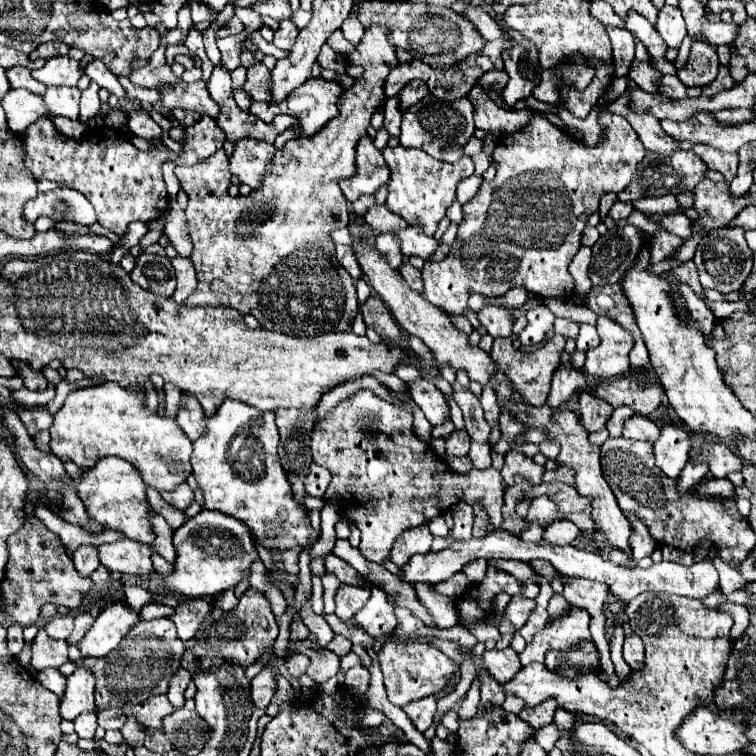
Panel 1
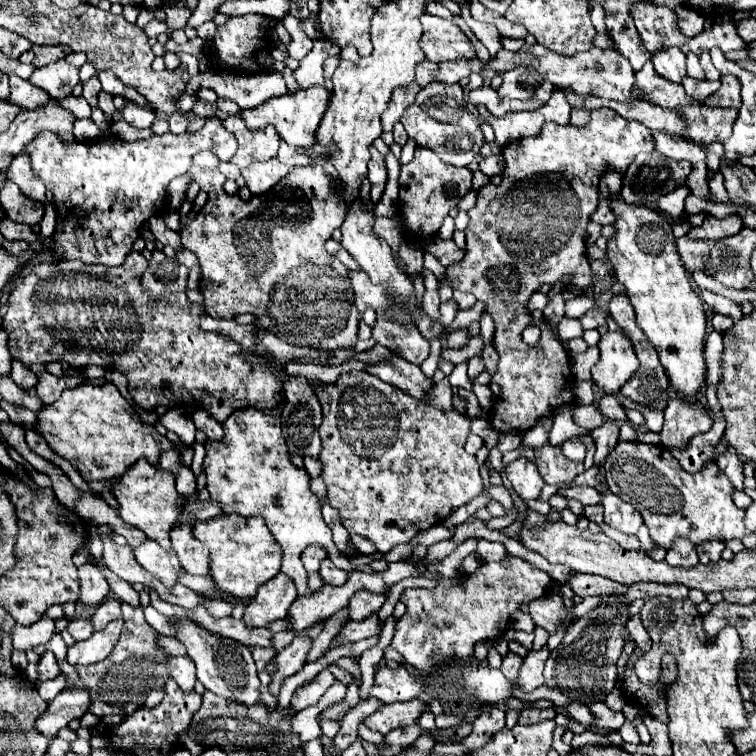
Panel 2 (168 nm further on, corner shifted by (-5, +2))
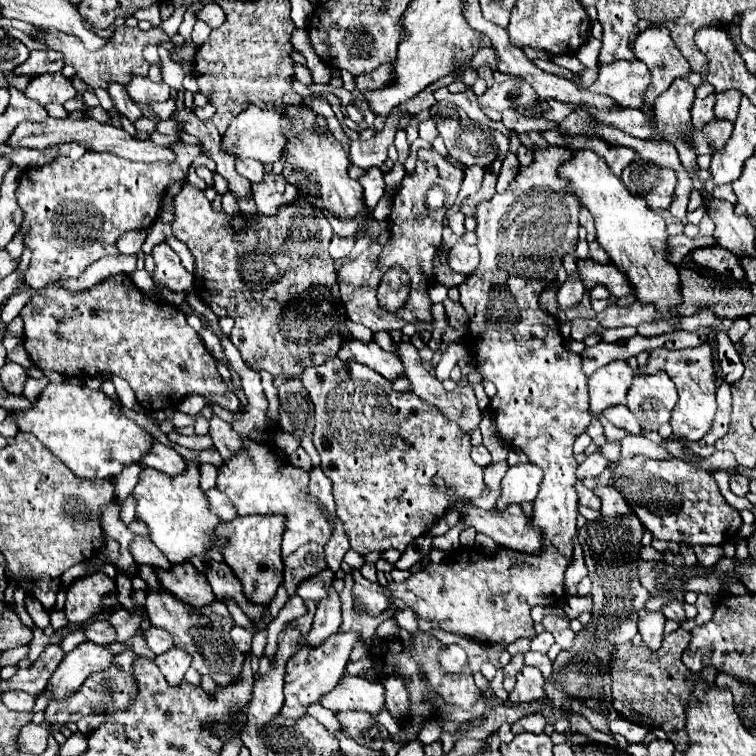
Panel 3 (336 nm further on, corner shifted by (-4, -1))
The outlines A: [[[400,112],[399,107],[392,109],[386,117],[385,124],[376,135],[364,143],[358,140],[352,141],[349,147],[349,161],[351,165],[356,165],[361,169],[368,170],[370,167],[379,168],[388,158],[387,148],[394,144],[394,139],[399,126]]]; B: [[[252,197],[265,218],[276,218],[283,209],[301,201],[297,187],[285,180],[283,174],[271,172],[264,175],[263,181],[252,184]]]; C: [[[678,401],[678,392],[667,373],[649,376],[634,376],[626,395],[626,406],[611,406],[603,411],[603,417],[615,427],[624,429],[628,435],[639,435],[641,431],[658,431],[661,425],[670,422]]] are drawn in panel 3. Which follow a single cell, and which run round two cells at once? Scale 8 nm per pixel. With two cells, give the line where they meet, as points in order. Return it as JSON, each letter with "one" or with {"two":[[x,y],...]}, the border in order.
{"A":"one","B":"one","C":{"two":[[626,405],[635,417],[641,430]]}}

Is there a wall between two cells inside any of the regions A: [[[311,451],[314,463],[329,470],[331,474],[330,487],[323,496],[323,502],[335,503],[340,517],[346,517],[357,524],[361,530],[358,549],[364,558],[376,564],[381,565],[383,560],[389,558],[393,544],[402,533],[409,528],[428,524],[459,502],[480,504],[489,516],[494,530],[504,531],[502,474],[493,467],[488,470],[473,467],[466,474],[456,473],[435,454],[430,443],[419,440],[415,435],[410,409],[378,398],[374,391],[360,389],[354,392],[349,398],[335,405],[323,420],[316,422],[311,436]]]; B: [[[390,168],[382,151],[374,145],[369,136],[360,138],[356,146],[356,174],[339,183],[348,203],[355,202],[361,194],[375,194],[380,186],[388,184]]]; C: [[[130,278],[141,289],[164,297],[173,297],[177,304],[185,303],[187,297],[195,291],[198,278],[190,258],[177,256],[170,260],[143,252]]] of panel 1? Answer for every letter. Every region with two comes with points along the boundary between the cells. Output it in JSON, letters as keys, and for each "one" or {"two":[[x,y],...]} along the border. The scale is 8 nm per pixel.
{"A":"one","B":"one","C":{"two":[[172,260],[171,265],[175,273],[173,296]]}}

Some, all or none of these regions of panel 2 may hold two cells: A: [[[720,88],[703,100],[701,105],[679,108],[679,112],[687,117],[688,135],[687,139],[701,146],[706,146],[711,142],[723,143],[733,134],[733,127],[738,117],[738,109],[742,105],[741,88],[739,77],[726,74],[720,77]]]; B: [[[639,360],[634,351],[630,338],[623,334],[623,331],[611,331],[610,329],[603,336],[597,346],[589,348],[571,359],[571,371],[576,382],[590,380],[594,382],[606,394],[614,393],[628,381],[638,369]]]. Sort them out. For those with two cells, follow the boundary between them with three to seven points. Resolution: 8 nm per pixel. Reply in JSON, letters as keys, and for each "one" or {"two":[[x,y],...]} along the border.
{"A":{"two":[[702,104],[735,107],[737,109]]},"B":{"two":[[597,346],[598,359],[590,368],[592,380]]}}

